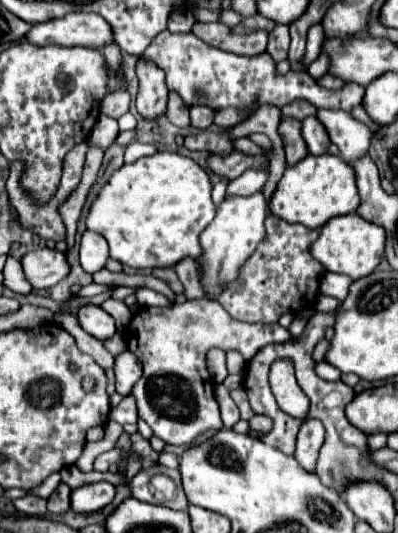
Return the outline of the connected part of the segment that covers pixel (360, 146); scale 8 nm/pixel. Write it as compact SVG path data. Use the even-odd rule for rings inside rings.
M319 109L317 117L325 125L329 137L331 137L331 143L335 143L339 147L345 163L353 163L369 153L373 131L365 123L355 121L345 111Z

